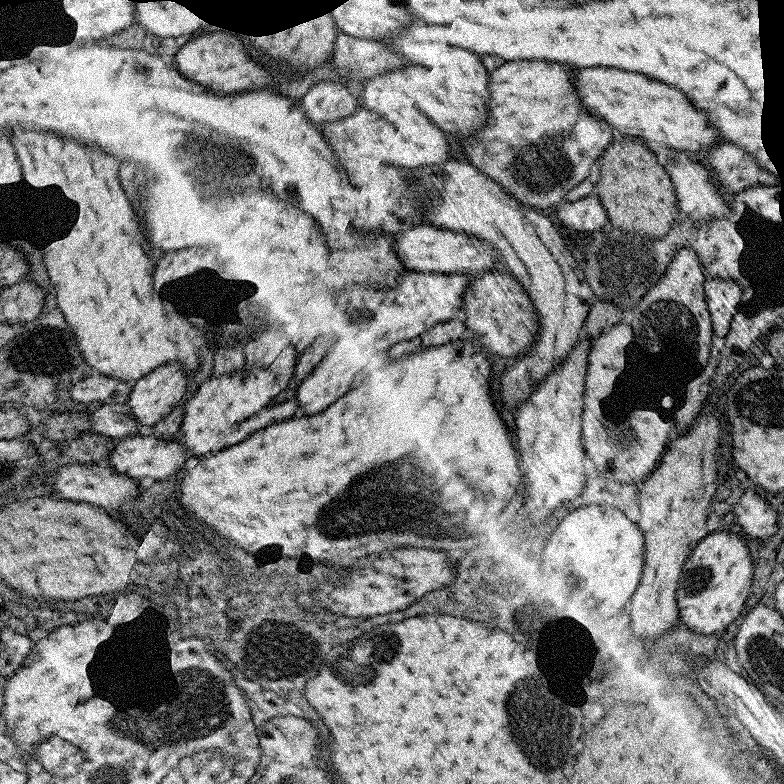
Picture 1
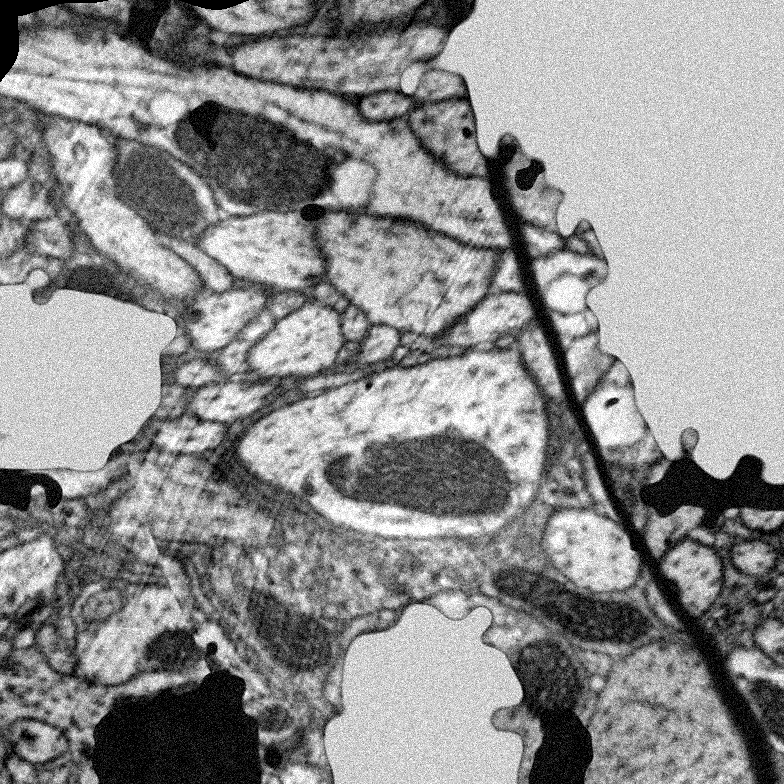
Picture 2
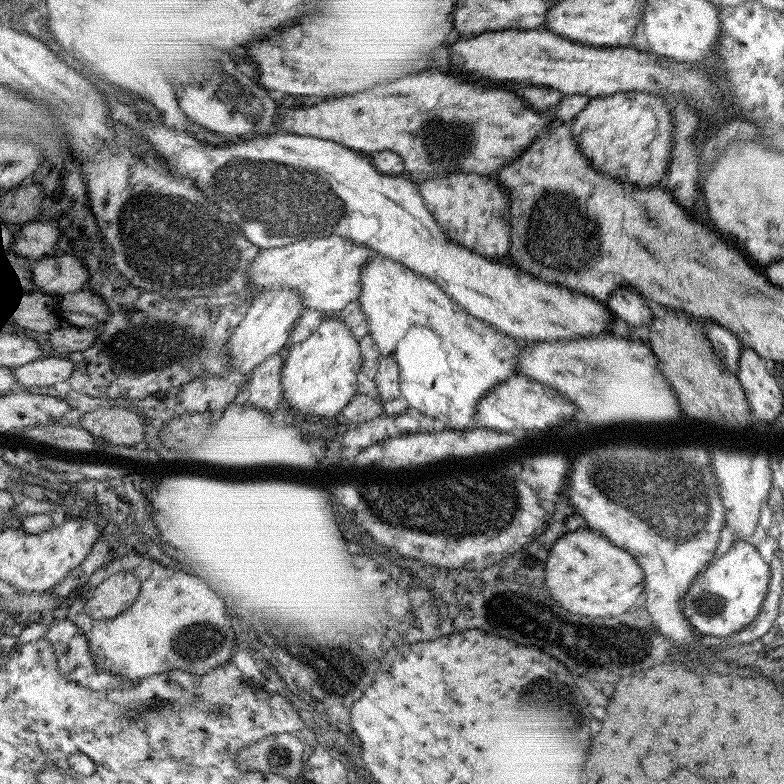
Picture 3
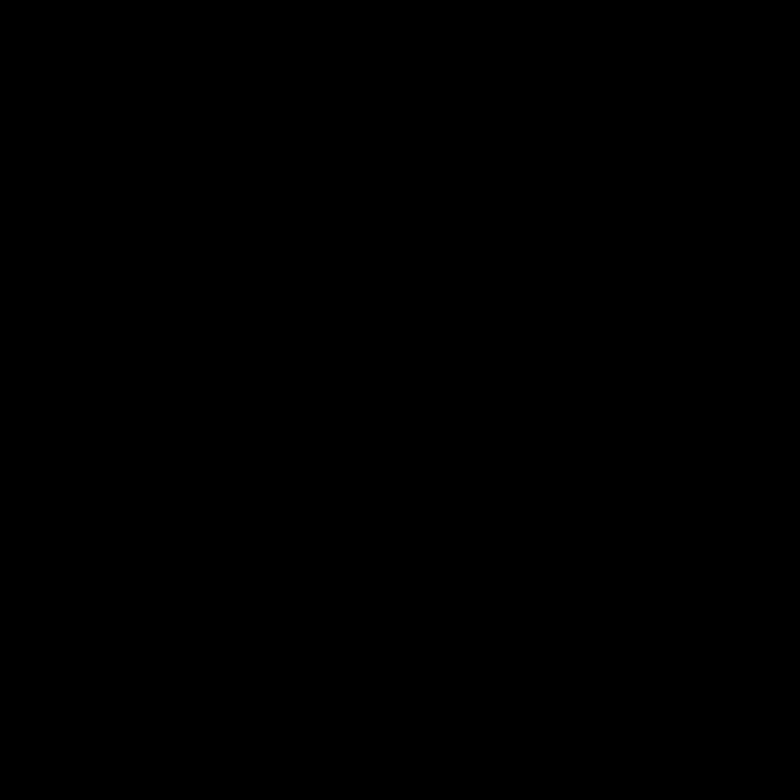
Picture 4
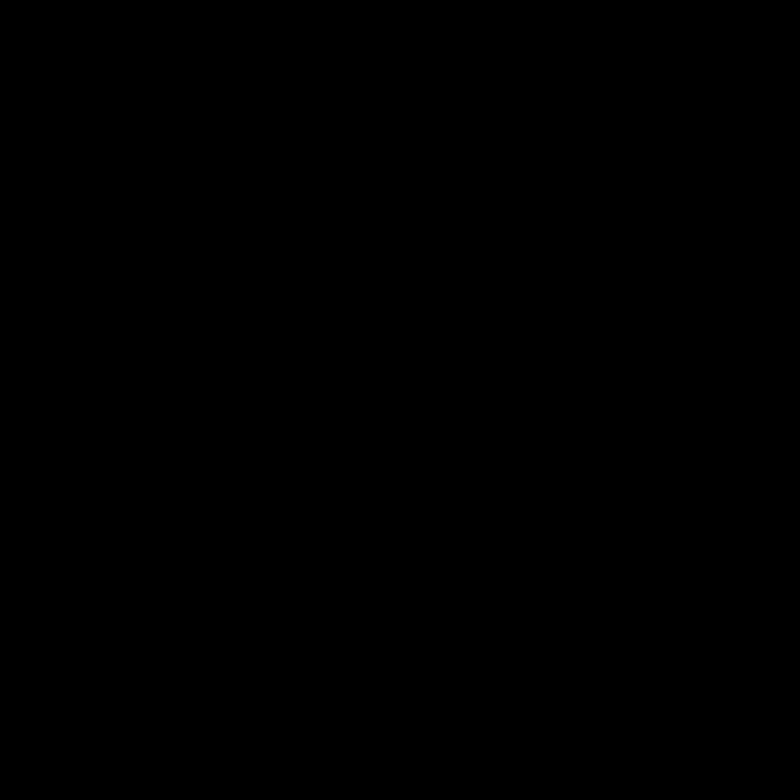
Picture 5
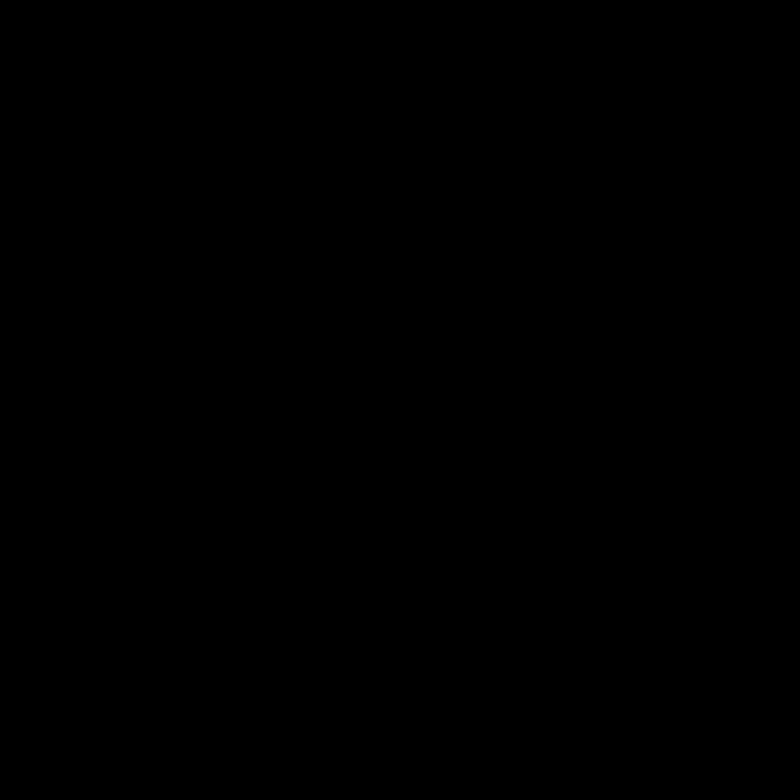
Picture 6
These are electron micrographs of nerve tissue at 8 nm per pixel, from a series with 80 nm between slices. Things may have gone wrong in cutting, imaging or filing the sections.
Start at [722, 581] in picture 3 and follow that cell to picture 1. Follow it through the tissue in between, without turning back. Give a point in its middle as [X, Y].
[716, 579]

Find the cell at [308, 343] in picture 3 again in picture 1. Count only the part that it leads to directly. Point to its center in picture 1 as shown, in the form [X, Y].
[222, 412]

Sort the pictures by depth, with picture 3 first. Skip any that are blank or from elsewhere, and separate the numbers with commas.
3, 2, 1

